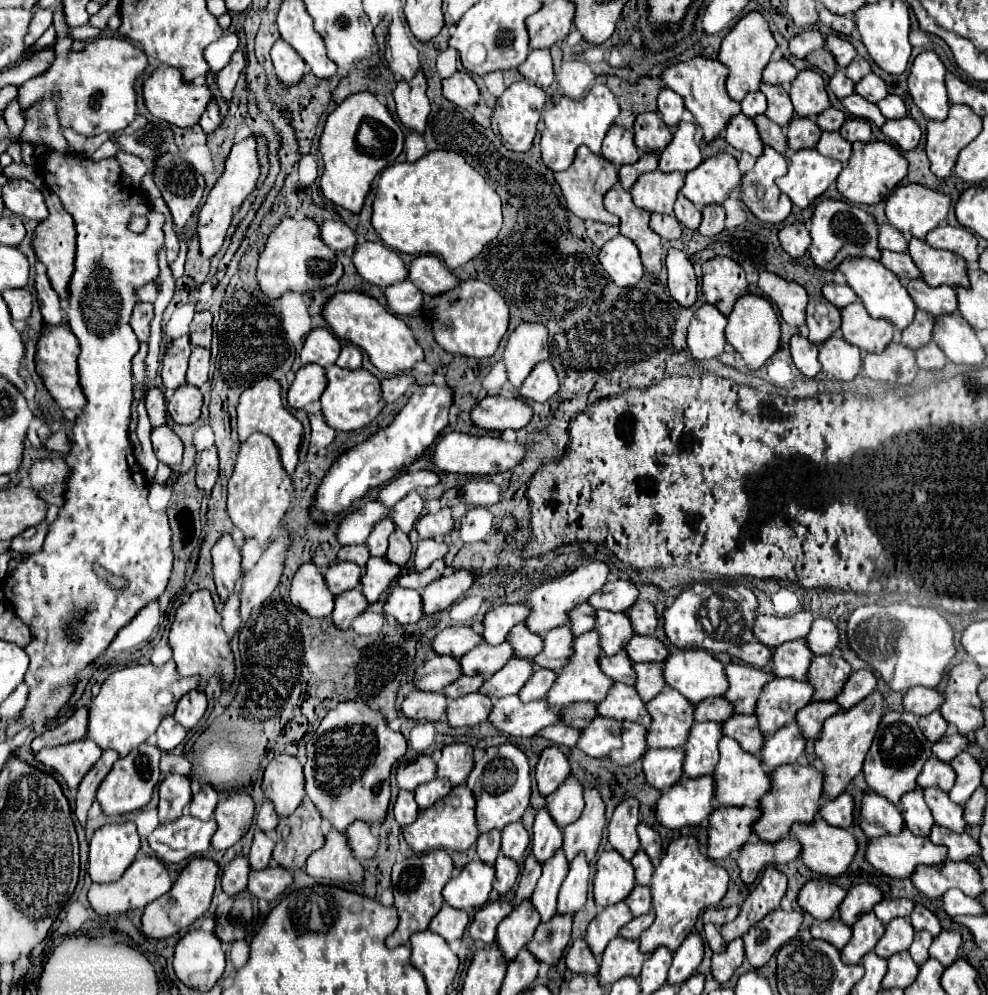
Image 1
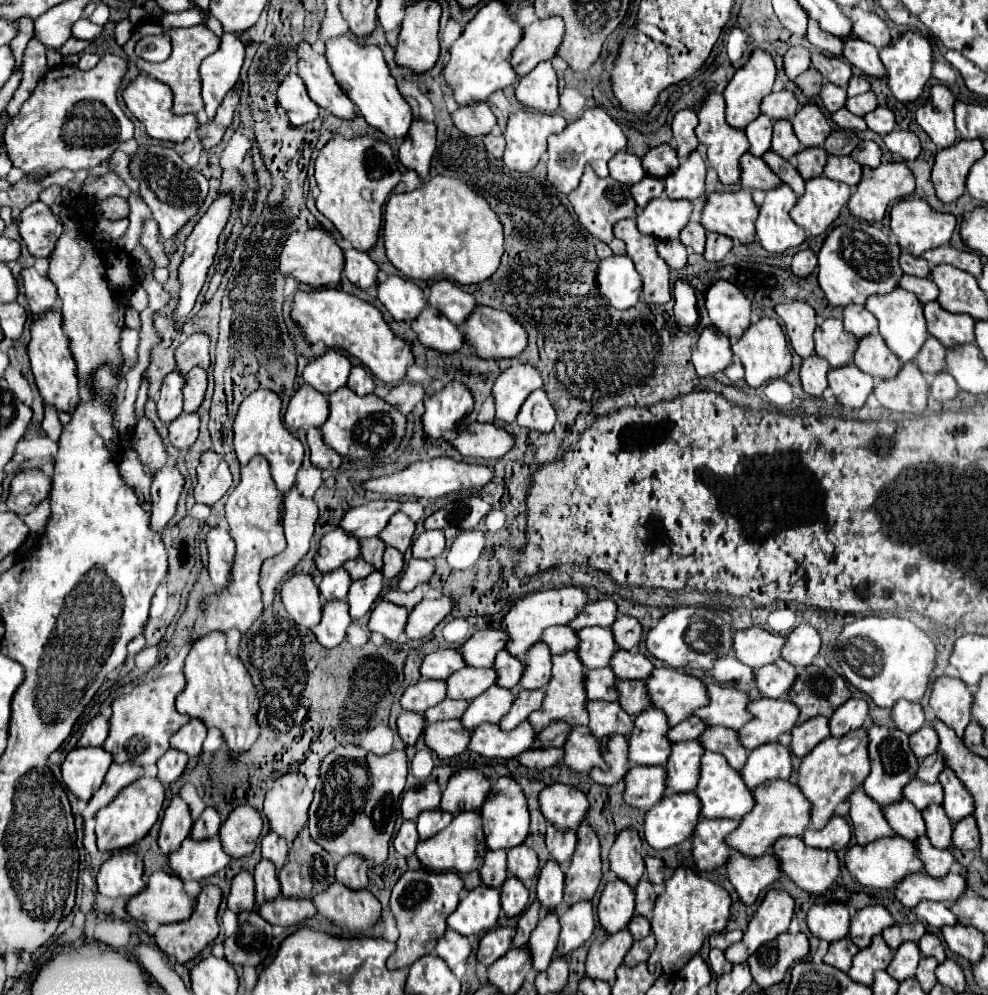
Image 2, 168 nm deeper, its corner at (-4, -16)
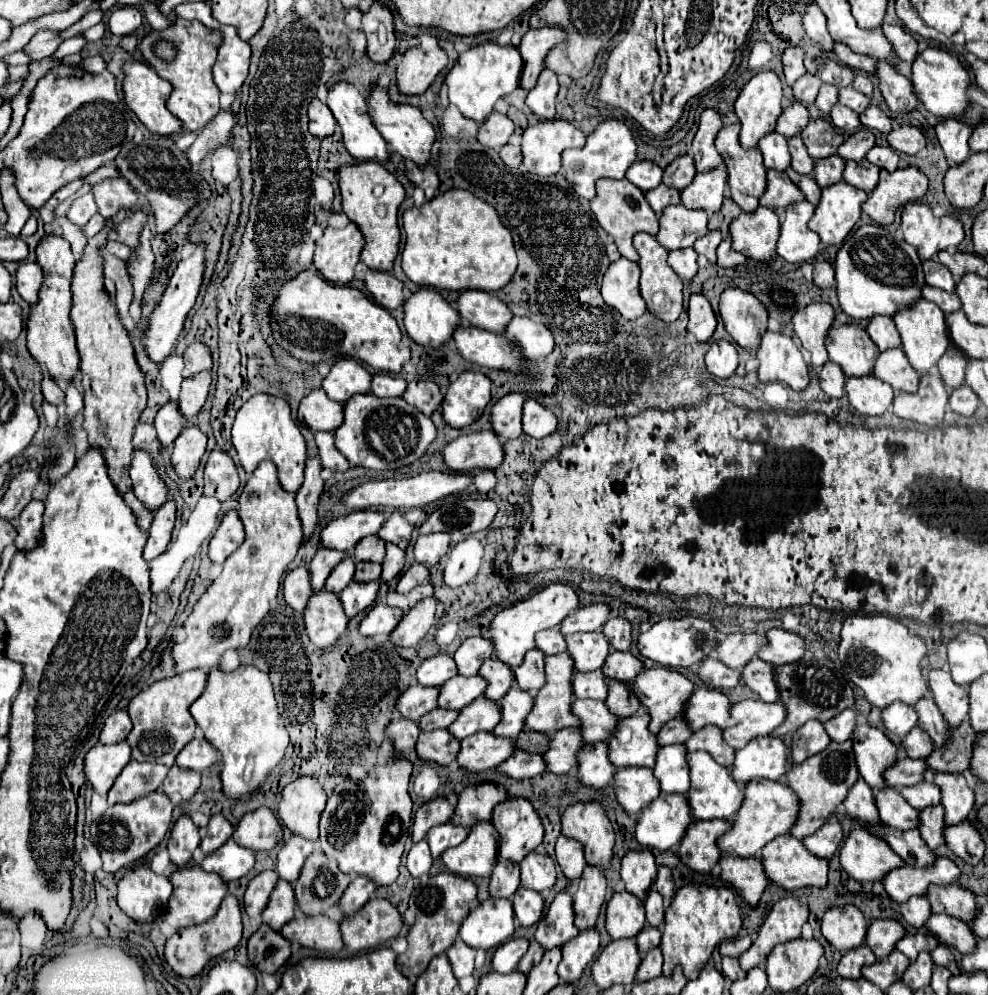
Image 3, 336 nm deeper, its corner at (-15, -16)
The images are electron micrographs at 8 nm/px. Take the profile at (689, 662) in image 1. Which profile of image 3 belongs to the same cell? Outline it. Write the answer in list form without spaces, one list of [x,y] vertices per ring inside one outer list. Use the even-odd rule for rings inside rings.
[[[657,666],[657,668],[651,668],[651,670],[641,672],[641,674],[633,680],[633,694],[639,698],[641,706],[647,708],[647,712],[649,712],[649,716],[651,716],[649,730],[651,730],[653,734],[657,734],[665,722],[681,716],[687,698],[693,694],[693,682],[691,682],[687,676],[683,676],[681,672],[677,672],[677,670]]]

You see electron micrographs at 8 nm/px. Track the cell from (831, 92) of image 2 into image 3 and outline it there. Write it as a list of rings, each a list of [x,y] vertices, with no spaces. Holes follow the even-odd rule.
[[[823,84],[819,88],[819,96],[815,100],[815,106],[821,110],[821,112],[829,112],[831,110],[831,104],[837,104],[837,88],[831,86],[831,84]]]

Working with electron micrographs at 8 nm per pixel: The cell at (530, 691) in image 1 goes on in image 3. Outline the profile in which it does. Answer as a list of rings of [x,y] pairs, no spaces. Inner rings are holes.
[[[513,686],[511,692],[507,692],[499,700],[499,708],[501,708],[501,720],[491,732],[495,732],[495,736],[515,738],[523,730],[525,720],[523,716],[527,716],[527,712],[531,712],[533,708],[533,696]]]

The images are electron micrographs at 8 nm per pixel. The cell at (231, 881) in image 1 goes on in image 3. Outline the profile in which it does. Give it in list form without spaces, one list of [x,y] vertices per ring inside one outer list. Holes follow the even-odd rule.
[[[265,870],[261,874],[257,874],[249,886],[247,886],[247,892],[245,892],[245,910],[247,914],[251,916],[251,920],[259,918],[261,912],[265,910],[267,902],[269,902],[269,896],[275,888],[279,880],[279,874],[273,872],[273,870]]]

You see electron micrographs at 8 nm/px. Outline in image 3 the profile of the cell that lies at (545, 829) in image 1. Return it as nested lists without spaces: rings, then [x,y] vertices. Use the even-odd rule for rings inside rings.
[[[563,890],[555,896],[545,918],[537,924],[533,938],[543,946],[543,950],[553,950],[577,934],[579,930],[573,924],[573,898],[567,890]]]

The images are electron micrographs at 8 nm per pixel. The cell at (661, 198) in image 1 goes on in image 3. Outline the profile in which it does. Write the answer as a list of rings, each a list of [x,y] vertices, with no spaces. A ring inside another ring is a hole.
[[[681,204],[677,206],[669,206],[661,218],[659,218],[659,234],[657,234],[657,242],[661,246],[665,246],[667,250],[677,250],[677,248],[687,248],[687,246],[693,246],[695,240],[703,238],[707,234],[707,212],[699,212],[699,210],[689,210],[689,208],[683,208]]]

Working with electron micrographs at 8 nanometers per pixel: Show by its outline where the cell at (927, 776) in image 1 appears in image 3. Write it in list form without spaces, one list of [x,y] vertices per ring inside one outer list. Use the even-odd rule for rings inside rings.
[[[921,780],[919,784],[913,784],[913,786],[903,786],[903,788],[899,788],[899,792],[917,810],[941,802],[939,788],[929,780]]]

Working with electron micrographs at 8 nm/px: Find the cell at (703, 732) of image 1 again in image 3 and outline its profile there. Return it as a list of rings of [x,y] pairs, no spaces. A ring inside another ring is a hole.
[[[661,746],[655,760],[655,778],[659,780],[661,792],[685,794],[689,788],[689,766],[685,760],[685,746]]]

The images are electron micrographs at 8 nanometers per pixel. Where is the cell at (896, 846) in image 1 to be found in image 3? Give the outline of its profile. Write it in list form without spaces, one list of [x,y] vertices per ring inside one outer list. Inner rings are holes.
[[[863,828],[851,830],[845,838],[839,852],[839,862],[843,870],[859,882],[881,880],[889,870],[905,864],[899,856],[895,856],[895,852],[891,852],[885,840],[871,836]]]

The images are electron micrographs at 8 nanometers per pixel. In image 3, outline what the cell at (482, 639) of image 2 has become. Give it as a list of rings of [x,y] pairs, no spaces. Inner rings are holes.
[[[481,636],[477,638],[467,638],[459,650],[453,654],[453,660],[459,668],[459,676],[475,676],[481,662],[485,658],[493,656],[493,648],[491,648],[491,640],[485,640]]]

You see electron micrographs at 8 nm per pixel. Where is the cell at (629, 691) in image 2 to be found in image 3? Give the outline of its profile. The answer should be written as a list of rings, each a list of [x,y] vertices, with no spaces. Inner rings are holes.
[[[609,680],[607,682],[607,698],[605,704],[609,708],[611,714],[625,718],[637,712],[637,708],[641,706],[639,700],[633,696],[631,692],[631,684],[627,682],[619,682],[619,680]]]

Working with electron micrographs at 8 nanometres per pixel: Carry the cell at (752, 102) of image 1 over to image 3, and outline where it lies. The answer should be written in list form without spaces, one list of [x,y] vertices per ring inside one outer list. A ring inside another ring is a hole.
[[[777,132],[767,134],[759,142],[759,150],[763,154],[763,164],[767,170],[779,170],[785,172],[791,166],[791,154],[787,148],[787,138],[783,138]]]

